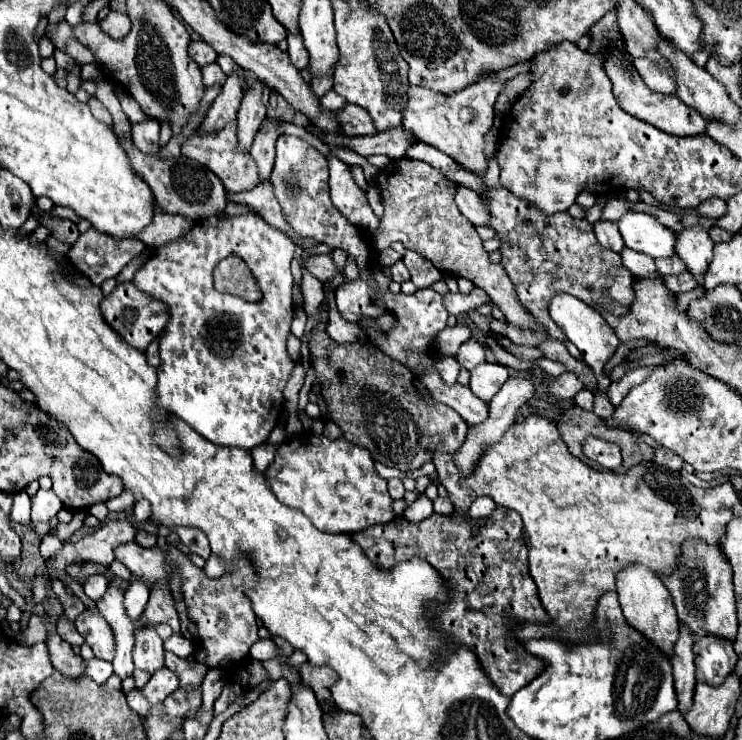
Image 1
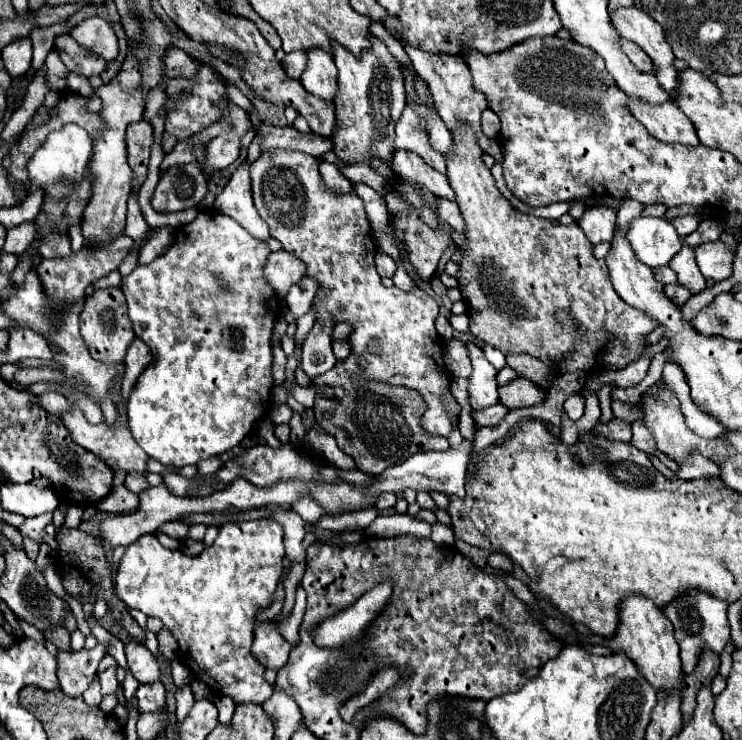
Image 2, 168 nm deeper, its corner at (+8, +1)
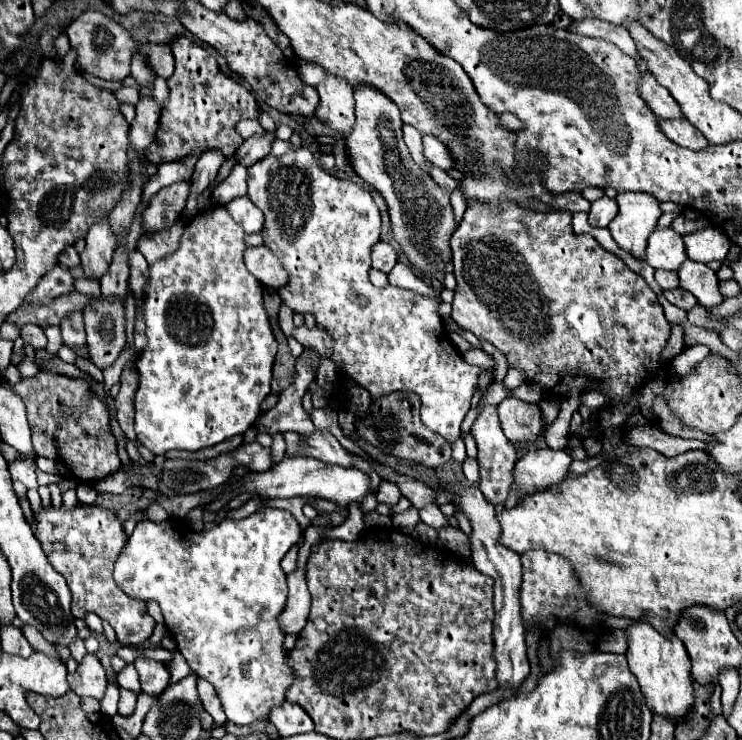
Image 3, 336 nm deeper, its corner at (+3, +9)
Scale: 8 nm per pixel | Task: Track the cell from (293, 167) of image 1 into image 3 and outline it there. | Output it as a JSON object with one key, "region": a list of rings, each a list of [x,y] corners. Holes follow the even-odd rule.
{"region":[[[299,147],[281,157],[267,155],[247,171],[247,195],[265,215],[265,227],[261,231],[265,245],[273,249],[285,269],[289,269],[289,285],[279,289],[283,303],[295,313],[313,313],[317,325],[331,331],[335,339],[335,353],[331,359],[343,363],[343,371],[365,387],[371,397],[381,397],[391,391],[415,391],[421,397],[423,425],[447,441],[455,441],[461,435],[461,423],[471,407],[477,375],[483,369],[469,365],[461,353],[453,349],[437,311],[437,299],[395,285],[379,289],[369,281],[371,249],[381,235],[381,215],[369,191],[353,181],[329,175],[307,147]]]}

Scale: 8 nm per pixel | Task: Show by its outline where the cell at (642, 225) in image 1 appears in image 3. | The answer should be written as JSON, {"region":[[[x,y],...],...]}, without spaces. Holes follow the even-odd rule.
{"region":[[[653,229],[649,235],[649,245],[647,245],[647,253],[645,253],[645,261],[653,267],[653,269],[669,269],[669,271],[677,271],[679,265],[687,259],[685,253],[685,243],[683,237],[669,229]]]}

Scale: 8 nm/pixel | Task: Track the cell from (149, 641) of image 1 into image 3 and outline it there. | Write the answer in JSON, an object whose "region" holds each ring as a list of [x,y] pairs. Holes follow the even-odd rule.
{"region":[[[137,657],[135,659],[135,669],[139,673],[139,681],[141,681],[141,689],[145,693],[163,693],[165,687],[169,685],[169,671],[165,667],[165,663],[147,659],[147,657]]]}

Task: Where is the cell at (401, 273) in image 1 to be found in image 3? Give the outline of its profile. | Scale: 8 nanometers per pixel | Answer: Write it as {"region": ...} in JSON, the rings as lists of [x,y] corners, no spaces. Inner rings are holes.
{"region":[[[379,241],[375,247],[373,247],[373,253],[371,253],[371,259],[373,259],[373,267],[383,271],[383,273],[389,273],[395,263],[397,263],[397,253],[395,249],[385,243],[385,241]]]}

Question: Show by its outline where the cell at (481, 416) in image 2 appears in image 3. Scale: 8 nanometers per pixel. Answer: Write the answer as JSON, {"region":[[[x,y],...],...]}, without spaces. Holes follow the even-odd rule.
{"region":[[[509,397],[497,407],[497,411],[499,411],[501,429],[505,437],[513,443],[533,441],[543,427],[539,405],[531,405],[521,399]]]}

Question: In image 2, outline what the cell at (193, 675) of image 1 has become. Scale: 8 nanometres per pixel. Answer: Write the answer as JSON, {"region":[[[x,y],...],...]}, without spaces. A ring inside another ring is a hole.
{"region":[[[190,687],[178,689],[176,691],[176,701],[178,701],[178,705],[176,705],[176,717],[178,717],[178,721],[184,721],[184,717],[188,717],[188,713],[190,713],[190,709],[194,705],[194,695],[192,695]]]}

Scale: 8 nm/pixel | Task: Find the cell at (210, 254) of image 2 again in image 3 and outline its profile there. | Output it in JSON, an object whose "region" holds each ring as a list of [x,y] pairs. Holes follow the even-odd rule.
{"region":[[[215,207],[215,209],[199,211],[195,217],[191,217],[191,221],[185,225],[185,233],[179,241],[177,251],[173,251],[171,255],[165,255],[163,259],[159,259],[155,265],[149,267],[149,279],[147,279],[145,293],[139,305],[139,313],[143,315],[145,325],[147,325],[145,333],[149,341],[137,361],[141,383],[135,393],[135,433],[141,445],[145,445],[155,455],[163,455],[171,449],[199,451],[205,447],[213,447],[225,439],[231,439],[233,435],[245,433],[257,421],[261,413],[261,401],[271,391],[271,369],[273,369],[273,359],[277,353],[277,341],[273,337],[269,317],[263,307],[263,285],[245,267],[245,261],[243,261],[245,251],[247,251],[247,243],[245,243],[245,231],[241,229],[241,225],[237,225],[233,217],[229,217],[229,211],[225,207]]]}

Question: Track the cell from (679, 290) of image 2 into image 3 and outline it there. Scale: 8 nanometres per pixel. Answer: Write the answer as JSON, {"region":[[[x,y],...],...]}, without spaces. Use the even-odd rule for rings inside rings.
{"region":[[[681,287],[663,291],[663,297],[665,297],[669,303],[673,303],[673,305],[685,309],[685,311],[689,311],[693,305],[697,305],[697,299],[695,299],[689,291],[685,291],[685,289],[681,289]]]}

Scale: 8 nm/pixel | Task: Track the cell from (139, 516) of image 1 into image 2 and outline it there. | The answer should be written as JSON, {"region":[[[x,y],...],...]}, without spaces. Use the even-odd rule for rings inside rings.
{"region":[[[128,471],[128,475],[126,475],[126,487],[132,491],[132,493],[140,493],[140,491],[144,491],[146,487],[150,487],[150,485],[160,485],[162,483],[162,477],[160,475],[156,475],[156,473],[136,473],[136,471]]]}

